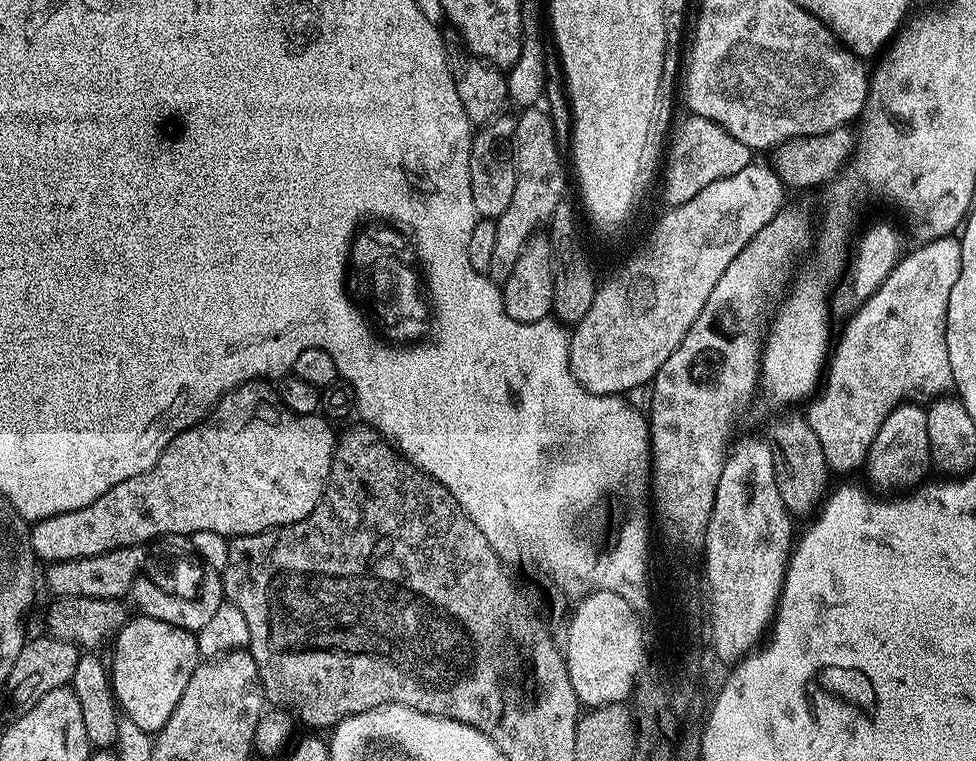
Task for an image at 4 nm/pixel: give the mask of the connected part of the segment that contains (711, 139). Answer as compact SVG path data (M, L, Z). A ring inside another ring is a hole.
M689 115L687 119L677 130L676 137L675 132L671 137L666 152L666 167L662 172L665 205L674 208L690 202L690 198L694 198L694 194L699 194L701 190L706 190L710 182L718 182L722 178L730 178L730 174L738 174L738 170L746 170L746 166L754 160L753 149L747 148L738 142L738 138L710 122L710 118Z

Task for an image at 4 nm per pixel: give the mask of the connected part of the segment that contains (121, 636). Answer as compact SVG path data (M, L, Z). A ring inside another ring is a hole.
M137 615L117 634L114 647L110 677L119 711L149 734L160 732L170 722L170 714L174 714L190 674L201 663L195 635L155 618Z

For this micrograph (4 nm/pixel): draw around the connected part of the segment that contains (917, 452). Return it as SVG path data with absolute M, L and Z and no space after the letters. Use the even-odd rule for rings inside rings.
M919 403L899 404L888 415L886 422L882 422L882 430L878 430L878 438L874 438L868 451L867 468L869 480L867 483L873 489L881 488L884 491L881 493L884 494L896 494L901 490L911 490L925 483L927 476L924 475L932 468L932 451L928 433L928 414Z

